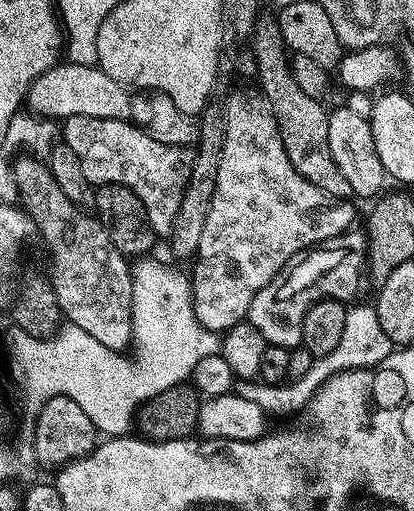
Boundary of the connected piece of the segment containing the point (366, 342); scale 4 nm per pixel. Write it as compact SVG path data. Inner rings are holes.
M368 305L349 306L344 319L343 336L339 345L328 356L314 360L307 373L302 378L291 383L264 383L261 380L237 380L234 393L240 397L260 405L262 411L268 415L290 415L309 406L316 392L321 389L331 377L344 371L371 370L391 354L394 344L384 332L380 324L377 308Z

